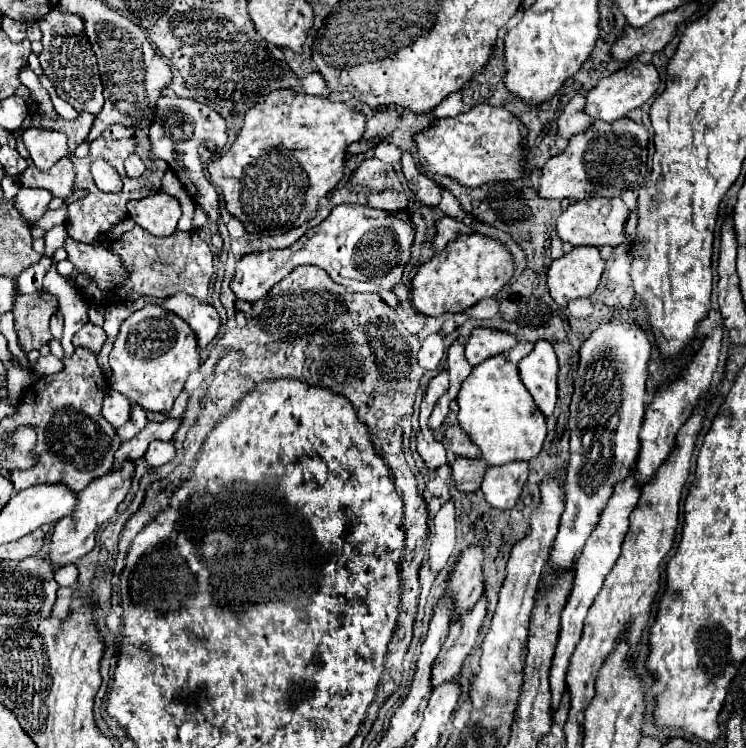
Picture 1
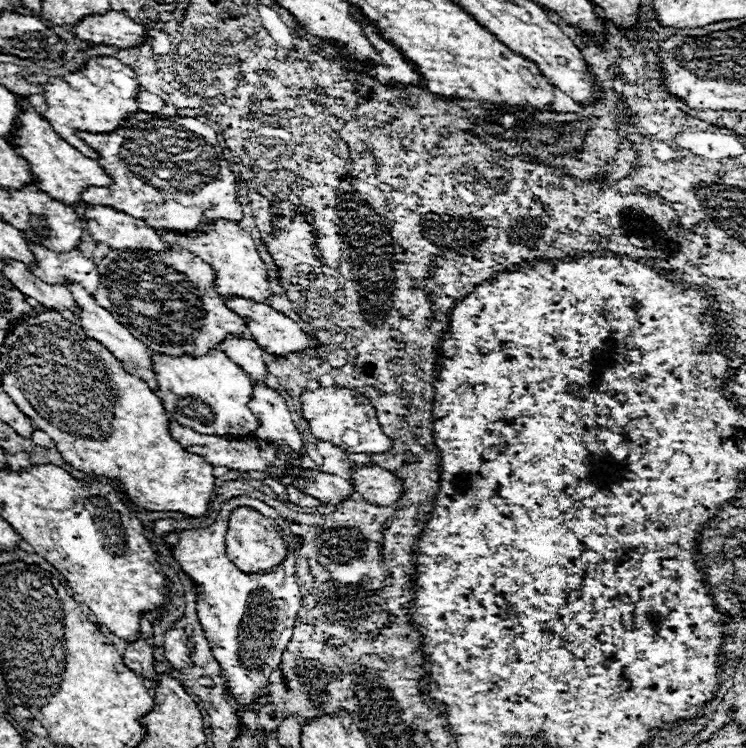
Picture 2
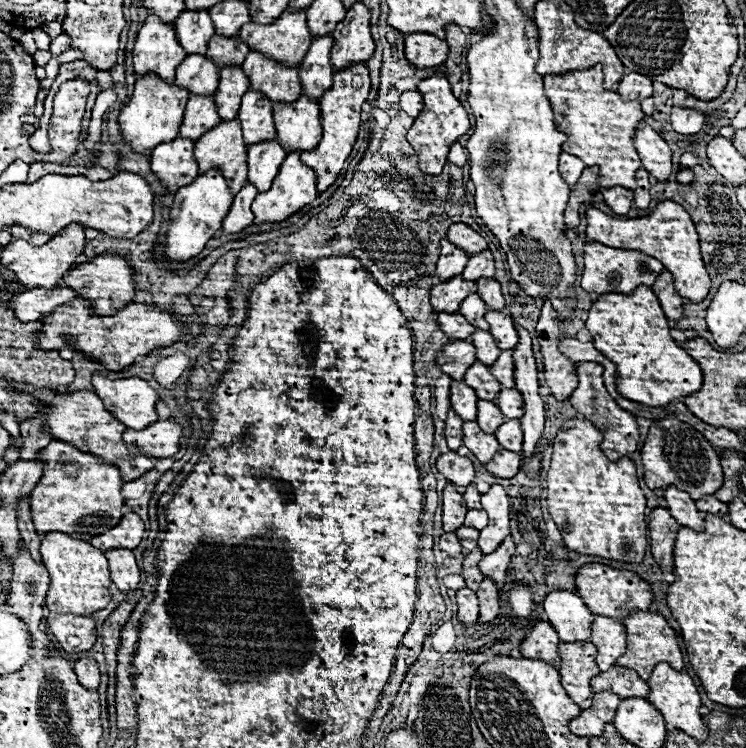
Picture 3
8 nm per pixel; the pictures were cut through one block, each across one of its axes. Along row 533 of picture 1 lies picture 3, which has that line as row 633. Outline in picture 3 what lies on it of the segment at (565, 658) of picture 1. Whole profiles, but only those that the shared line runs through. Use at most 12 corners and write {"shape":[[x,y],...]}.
{"shape":[[596,616],[592,644],[606,672],[626,652],[626,628]]}

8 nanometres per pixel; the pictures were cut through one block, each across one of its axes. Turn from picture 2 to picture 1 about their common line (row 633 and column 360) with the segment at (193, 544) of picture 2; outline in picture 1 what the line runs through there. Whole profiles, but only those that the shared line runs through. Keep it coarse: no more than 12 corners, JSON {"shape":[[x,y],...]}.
{"shape":[[340,204],[284,250],[242,256],[230,288],[254,302],[296,266],[348,290],[392,290],[416,228]]}

